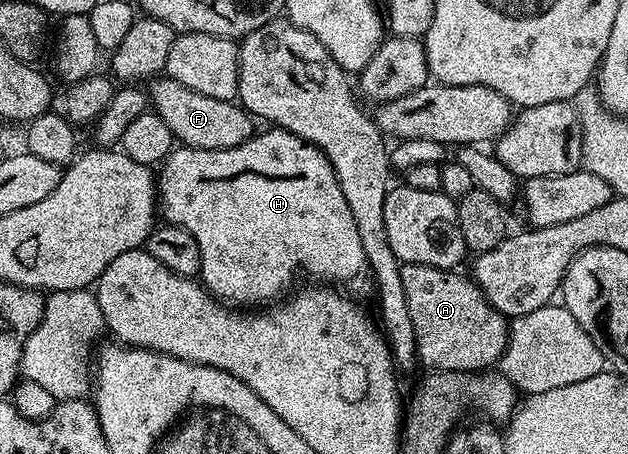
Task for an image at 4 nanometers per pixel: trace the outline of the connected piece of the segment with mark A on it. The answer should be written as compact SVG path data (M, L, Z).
M406 263L400 268L402 277L402 289L406 289L406 306L410 309L410 321L414 321L414 333L416 334L416 357L421 364L425 363L425 368L428 371L470 371L473 373L483 372L491 365L499 364L500 358L504 353L504 349L508 343L509 333L509 320L504 316L501 311L494 309L490 305L490 301L483 293L480 292L480 287L476 280L469 277L467 274L459 275L459 270L453 269L450 271L443 271L437 267L430 265L418 265L417 263Z

